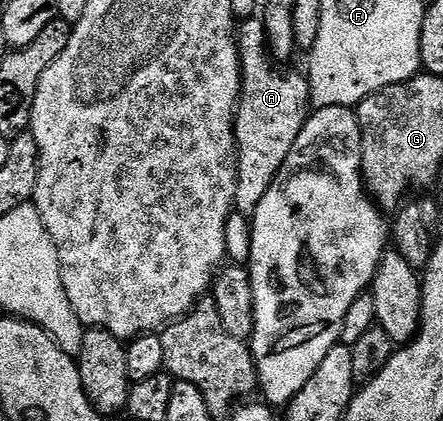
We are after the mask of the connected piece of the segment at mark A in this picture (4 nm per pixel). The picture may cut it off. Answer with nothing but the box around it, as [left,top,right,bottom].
[234,17,312,220]

